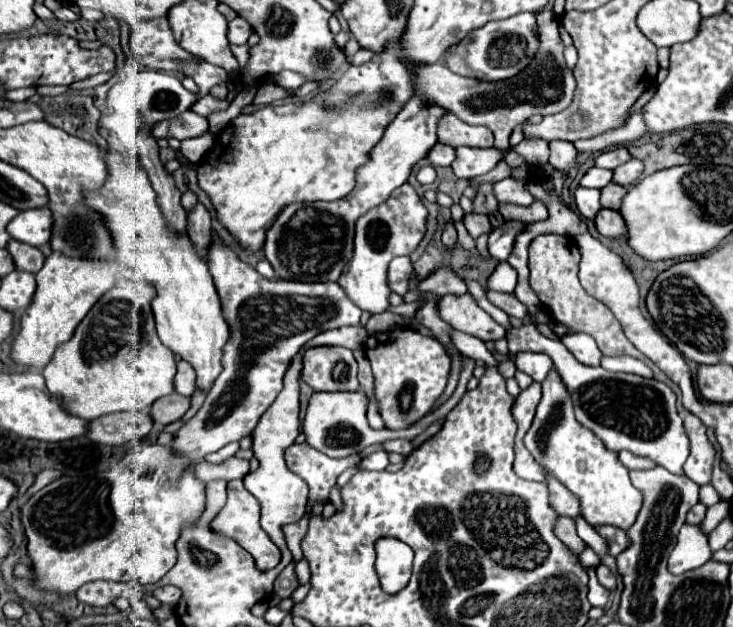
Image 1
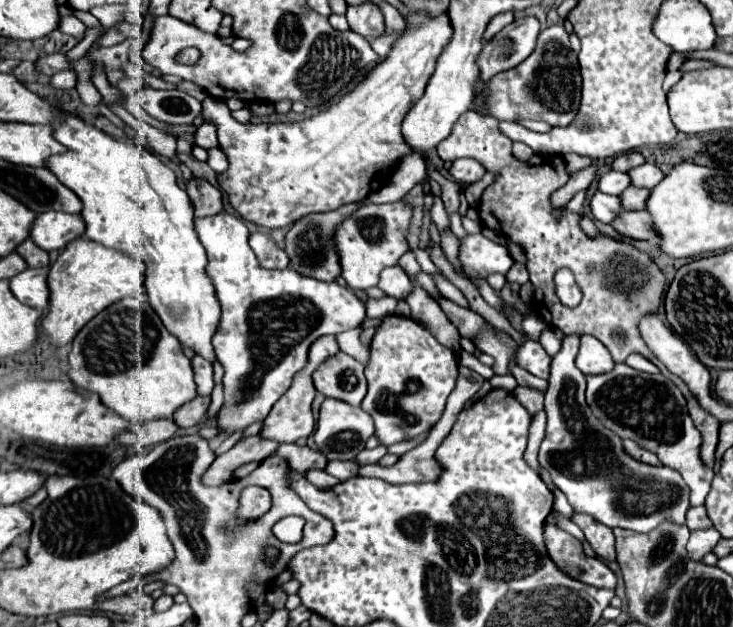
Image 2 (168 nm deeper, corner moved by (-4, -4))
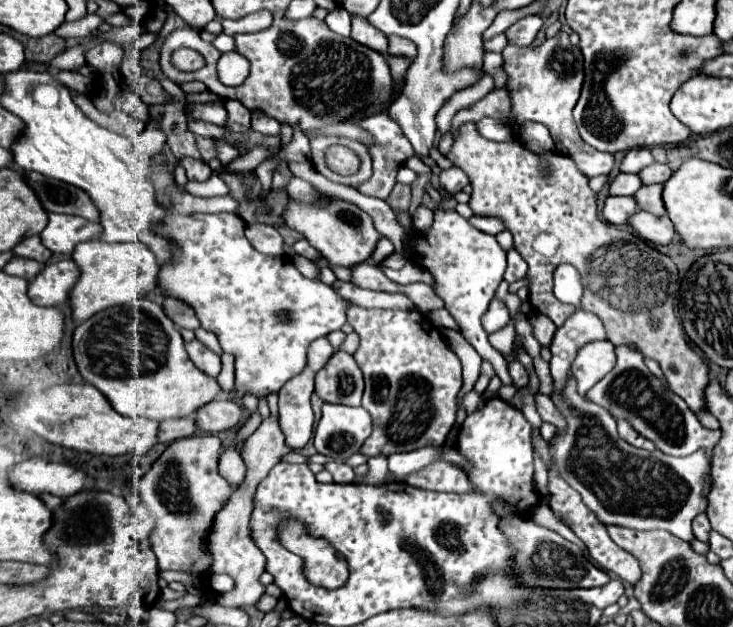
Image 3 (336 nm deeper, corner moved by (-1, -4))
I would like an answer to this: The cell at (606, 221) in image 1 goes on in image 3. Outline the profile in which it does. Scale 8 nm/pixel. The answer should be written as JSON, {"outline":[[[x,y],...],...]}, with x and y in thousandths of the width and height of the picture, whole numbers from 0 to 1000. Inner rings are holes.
{"outline":[[[872,337],[858,349],[858,359],[883,384],[894,391],[913,391],[921,378],[921,362],[913,346],[894,346],[885,337]]]}

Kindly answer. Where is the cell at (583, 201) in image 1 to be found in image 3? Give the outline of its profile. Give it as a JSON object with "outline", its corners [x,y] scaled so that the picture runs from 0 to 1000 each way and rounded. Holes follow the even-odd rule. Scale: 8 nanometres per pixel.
{"outline":[[[828,314],[823,343],[836,359],[855,359],[858,346],[872,337],[866,314]]]}

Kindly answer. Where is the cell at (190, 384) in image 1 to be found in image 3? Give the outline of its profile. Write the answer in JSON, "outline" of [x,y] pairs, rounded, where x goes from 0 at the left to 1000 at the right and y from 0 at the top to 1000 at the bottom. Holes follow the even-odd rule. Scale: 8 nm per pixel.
{"outline":[[[263,541],[258,547],[252,547],[252,557],[255,557],[255,566],[258,573],[282,598],[288,601],[296,601],[299,592],[302,592],[302,573],[296,563],[291,563],[288,557],[282,557],[274,544]]]}

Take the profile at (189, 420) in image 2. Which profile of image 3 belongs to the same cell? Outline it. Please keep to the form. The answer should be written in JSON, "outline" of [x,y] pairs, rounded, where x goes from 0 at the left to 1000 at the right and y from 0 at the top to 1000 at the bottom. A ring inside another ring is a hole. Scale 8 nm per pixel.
{"outline":[[[312,636],[288,640],[277,652],[271,652],[266,662],[271,684],[285,687],[285,691],[299,691],[307,684],[329,681],[337,665],[340,659],[323,640],[312,640]]]}

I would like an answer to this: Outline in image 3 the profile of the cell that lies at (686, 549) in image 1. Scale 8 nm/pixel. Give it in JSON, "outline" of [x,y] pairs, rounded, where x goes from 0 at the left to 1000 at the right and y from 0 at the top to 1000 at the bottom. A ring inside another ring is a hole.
{"outline":[[[787,486],[787,496],[757,528],[752,547],[752,598],[757,604],[754,643],[771,662],[776,681],[771,691],[754,697],[754,726],[763,758],[795,793],[795,802],[817,825],[825,837],[847,837],[872,847],[907,844],[932,863],[945,860],[943,831],[948,821],[965,812],[965,793],[959,789],[970,777],[970,738],[962,719],[951,719],[940,729],[913,729],[899,716],[877,719],[850,707],[842,694],[842,675],[820,646],[798,640],[784,617],[784,604],[776,598],[779,576],[784,573],[793,550],[812,542],[825,542],[827,528],[817,506],[801,499]],[[834,796],[836,818],[834,818]],[[836,821],[836,834],[834,834]]]}

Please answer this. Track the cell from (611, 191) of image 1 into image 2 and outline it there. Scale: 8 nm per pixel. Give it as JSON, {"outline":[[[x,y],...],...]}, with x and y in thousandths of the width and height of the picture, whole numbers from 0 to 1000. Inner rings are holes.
{"outline":[[[870,298],[854,301],[854,305],[846,311],[849,330],[857,333],[857,337],[870,337],[870,333],[876,333],[879,324],[881,324],[881,317],[884,317],[884,308],[887,308],[887,301],[884,301],[884,305],[881,305],[881,301],[870,301]]]}

